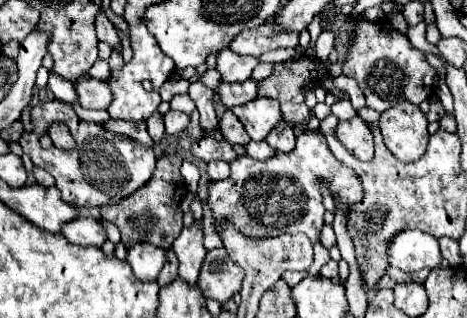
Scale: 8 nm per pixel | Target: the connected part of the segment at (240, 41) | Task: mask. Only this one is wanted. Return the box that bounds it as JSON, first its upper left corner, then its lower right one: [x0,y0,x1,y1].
[230,24,298,56]

